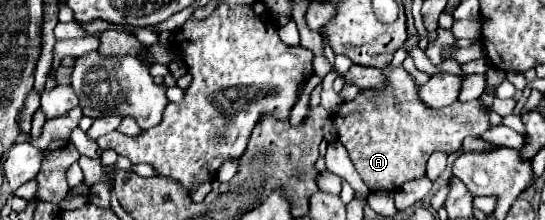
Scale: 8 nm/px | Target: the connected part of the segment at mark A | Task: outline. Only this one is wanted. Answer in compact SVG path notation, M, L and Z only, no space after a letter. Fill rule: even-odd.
M390 66L384 68L384 74L388 76L388 88L384 92L378 90L362 90L356 100L344 104L348 106L348 112L336 112L334 124L338 128L338 140L346 146L350 160L354 168L358 170L360 178L372 192L394 192L404 182L410 182L414 178L422 178L426 172L426 162L434 150L442 150L446 154L456 152L464 138L468 136L480 136L488 126L488 110L480 104L480 100L472 102L456 102L444 110L432 110L424 104L420 104L418 98L418 86L416 82L404 72L404 68L392 70Z

